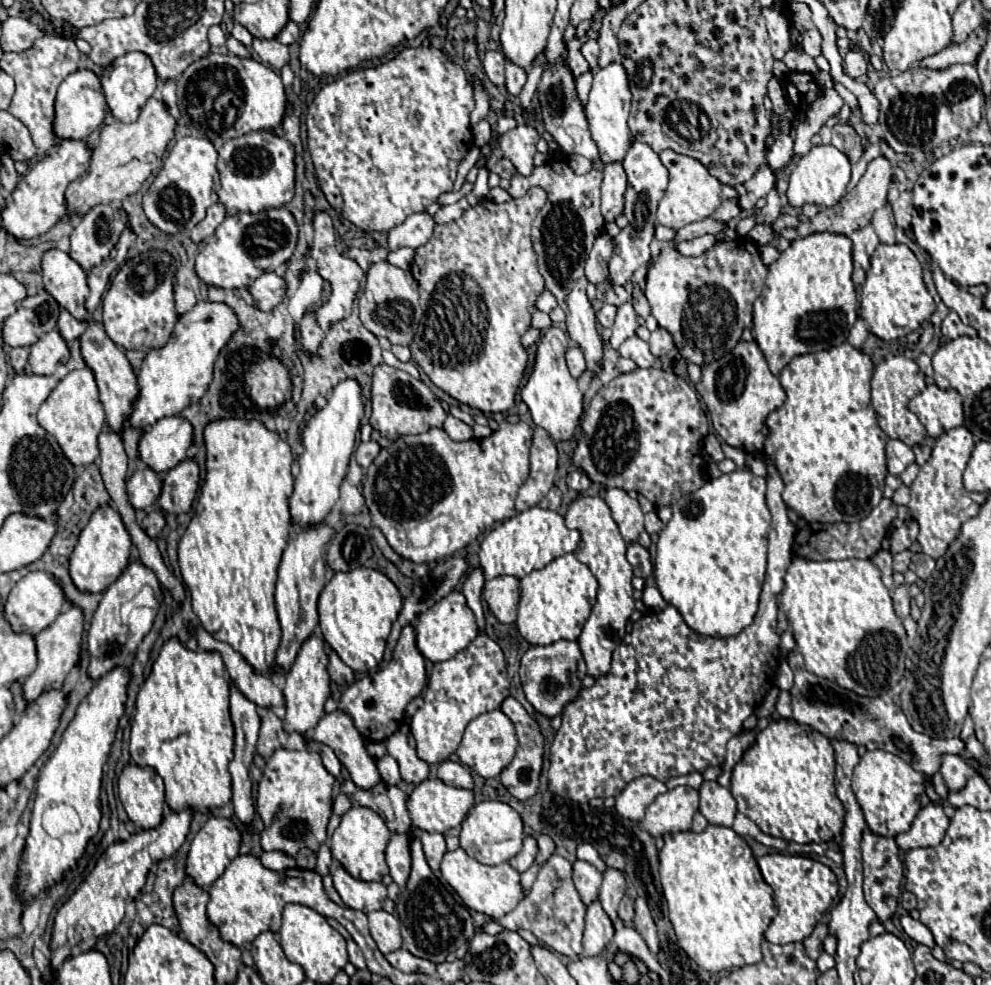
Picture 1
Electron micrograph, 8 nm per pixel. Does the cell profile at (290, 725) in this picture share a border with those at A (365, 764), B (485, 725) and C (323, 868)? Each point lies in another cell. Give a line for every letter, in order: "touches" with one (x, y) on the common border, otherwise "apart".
A: touches (316, 725)
B: apart
C: apart

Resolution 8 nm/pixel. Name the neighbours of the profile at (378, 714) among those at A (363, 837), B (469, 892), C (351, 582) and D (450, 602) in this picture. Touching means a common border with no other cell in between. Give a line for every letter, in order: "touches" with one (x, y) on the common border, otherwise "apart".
A: apart
B: apart
C: touches (371, 670)
D: touches (415, 643)

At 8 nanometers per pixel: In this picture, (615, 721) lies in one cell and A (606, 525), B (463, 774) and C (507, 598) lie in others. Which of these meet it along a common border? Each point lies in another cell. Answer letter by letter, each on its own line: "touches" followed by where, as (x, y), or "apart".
A: touches (611, 658)
B: apart
C: apart

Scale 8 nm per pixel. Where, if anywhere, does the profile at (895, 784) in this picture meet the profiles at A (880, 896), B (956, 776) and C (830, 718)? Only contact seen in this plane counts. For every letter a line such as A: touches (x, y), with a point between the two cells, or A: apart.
A: touches (879, 834)
B: apart
C: touches (898, 758)

